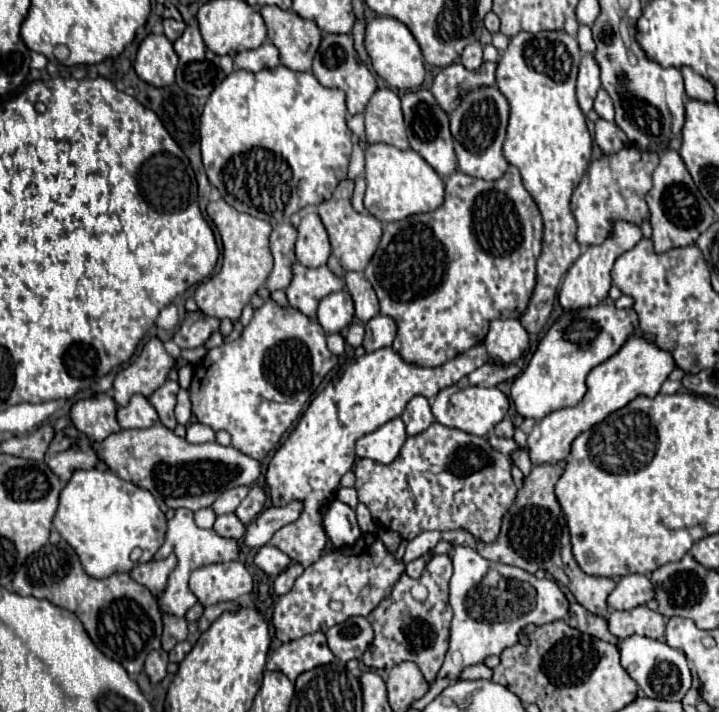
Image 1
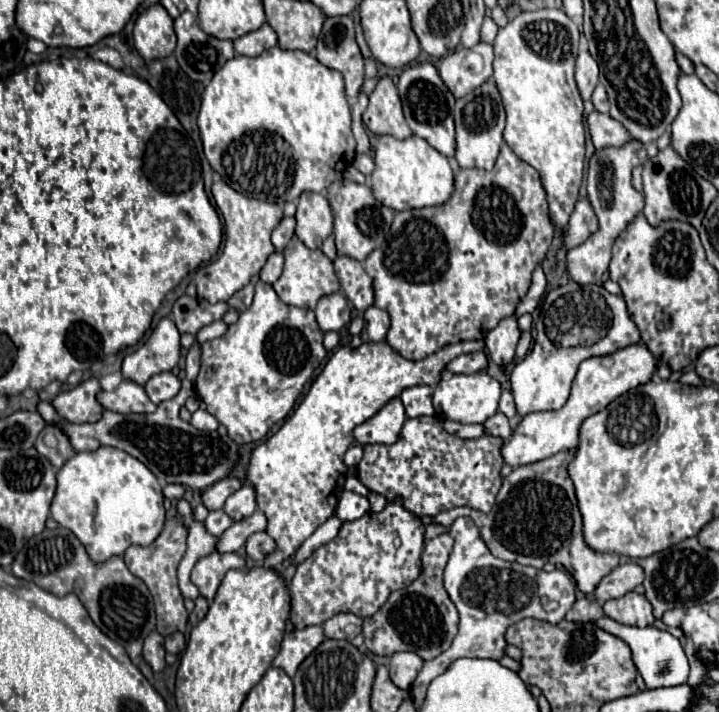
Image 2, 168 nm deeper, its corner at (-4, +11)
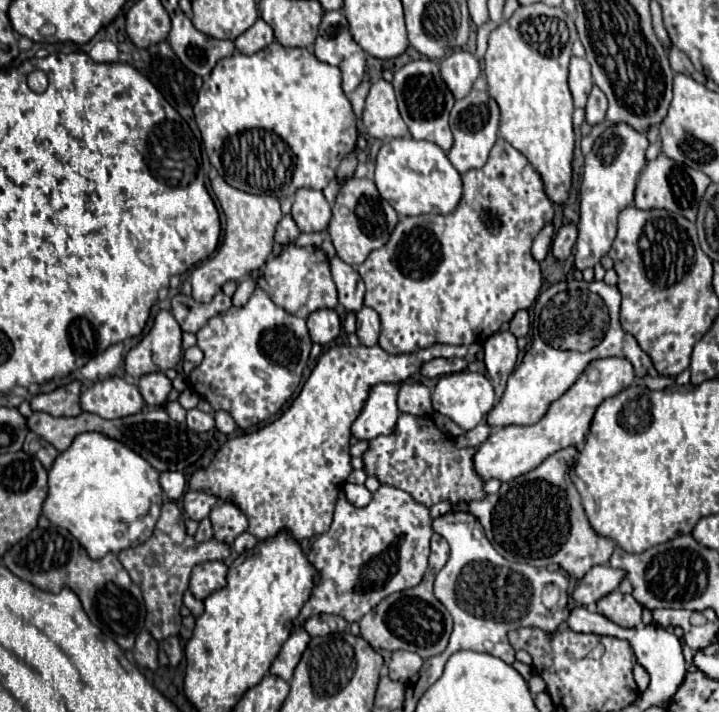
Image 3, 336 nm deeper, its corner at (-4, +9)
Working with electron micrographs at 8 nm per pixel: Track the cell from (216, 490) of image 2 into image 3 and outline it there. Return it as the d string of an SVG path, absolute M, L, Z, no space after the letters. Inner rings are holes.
M184 492L182 496L182 518L192 518L200 522L210 514L210 510L216 506L218 498L206 494L206 492Z

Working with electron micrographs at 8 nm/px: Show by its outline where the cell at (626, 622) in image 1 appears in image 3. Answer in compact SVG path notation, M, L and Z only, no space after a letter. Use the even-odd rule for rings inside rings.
M618 590L606 594L596 602L598 612L622 628L642 626L642 606L632 594L622 594Z

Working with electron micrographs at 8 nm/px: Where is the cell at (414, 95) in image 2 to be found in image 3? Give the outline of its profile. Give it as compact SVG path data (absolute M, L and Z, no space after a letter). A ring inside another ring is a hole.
M426 58L410 60L394 74L392 84L396 90L400 114L406 122L412 138L414 140L430 140L430 142L438 144L444 152L448 152L452 146L452 132L450 132L450 124L448 124L448 114L454 106L454 96L448 90L448 86L444 84L440 70L438 70L438 64L432 60L426 60Z

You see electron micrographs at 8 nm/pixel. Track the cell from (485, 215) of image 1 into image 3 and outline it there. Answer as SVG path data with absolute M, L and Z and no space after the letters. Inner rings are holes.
M498 138L496 144L490 150L490 156L486 160L486 164L478 170L468 170L462 176L464 182L464 196L460 206L456 208L456 212L444 216L444 214L422 214L422 216L406 216L398 222L398 226L394 228L394 234L390 236L390 240L386 242L386 246L382 246L380 250L372 250L368 254L368 258L358 266L358 274L362 276L362 280L366 282L366 298L364 298L364 306L370 306L378 312L380 316L380 340L378 344L390 352L390 354L404 354L404 352L418 352L422 348L428 348L430 344L484 344L492 334L498 332L498 328L508 322L518 310L522 308L530 308L538 294L540 294L540 286L542 286L542 278L540 278L540 266L538 262L532 258L532 240L536 238L536 234L542 230L542 226L546 222L552 220L554 216L554 208L552 202L548 200L542 180L538 176L538 172L530 166L530 162L526 160L524 154L520 154L512 144L508 144L504 138Z

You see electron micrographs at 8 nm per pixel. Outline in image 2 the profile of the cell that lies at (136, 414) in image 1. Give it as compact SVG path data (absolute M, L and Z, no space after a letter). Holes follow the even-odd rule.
M122 380L114 392L102 392L98 400L102 400L102 406L106 410L122 412L122 414L128 414L128 412L148 414L156 410L156 404L146 396L144 388L130 380Z

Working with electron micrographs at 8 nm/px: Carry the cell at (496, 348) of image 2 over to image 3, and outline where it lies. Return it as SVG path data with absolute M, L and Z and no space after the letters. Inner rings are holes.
M496 332L486 340L484 364L498 398L506 388L506 380L514 370L516 360L518 360L518 346L516 346L516 338L510 332Z

